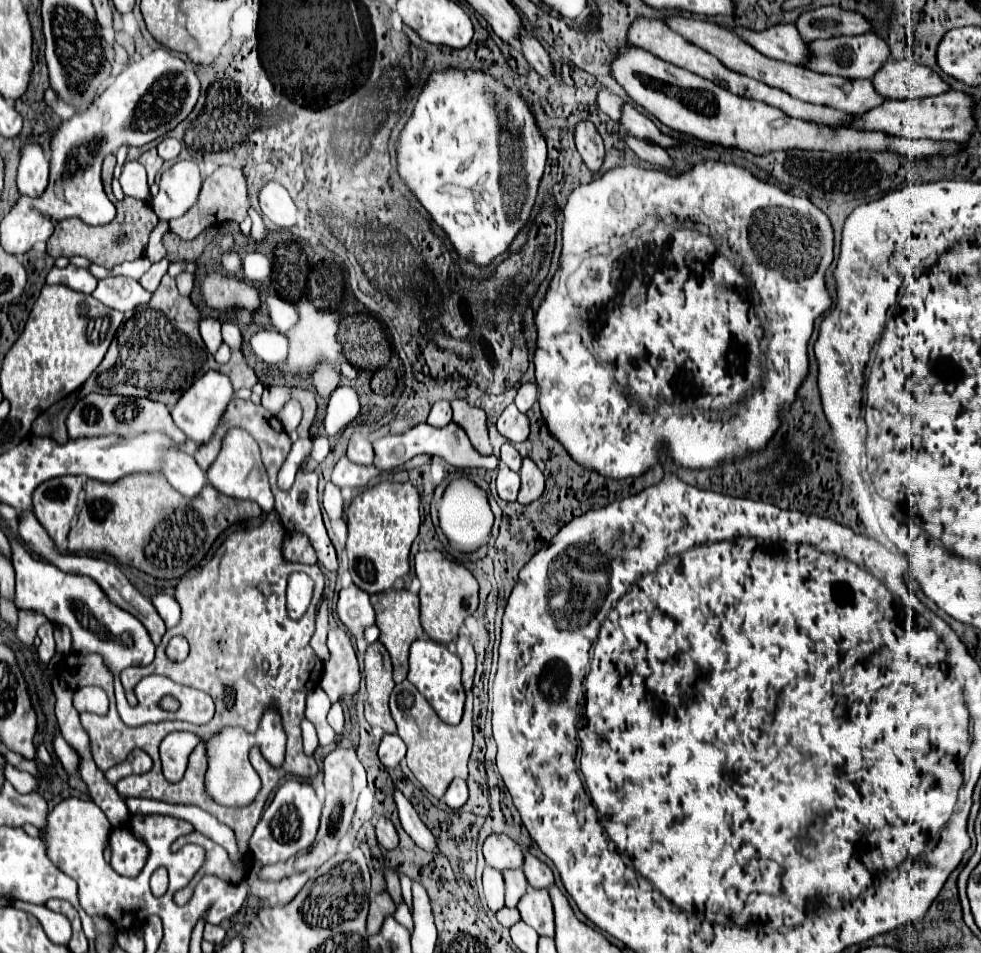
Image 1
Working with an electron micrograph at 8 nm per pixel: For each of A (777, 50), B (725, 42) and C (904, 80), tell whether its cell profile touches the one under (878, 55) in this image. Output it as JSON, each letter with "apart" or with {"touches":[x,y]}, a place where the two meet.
{"A":{"touches":[809,53]},"B":{"touches":[835,74]},"C":{"touches":[881,66]}}

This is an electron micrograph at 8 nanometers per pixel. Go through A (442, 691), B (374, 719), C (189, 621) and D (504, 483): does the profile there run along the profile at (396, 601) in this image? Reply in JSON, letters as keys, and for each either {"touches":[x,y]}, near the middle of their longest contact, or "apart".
{"A":{"touches":[408,655]},"B":{"touches":[390,659]},"C":"apart","D":"apart"}

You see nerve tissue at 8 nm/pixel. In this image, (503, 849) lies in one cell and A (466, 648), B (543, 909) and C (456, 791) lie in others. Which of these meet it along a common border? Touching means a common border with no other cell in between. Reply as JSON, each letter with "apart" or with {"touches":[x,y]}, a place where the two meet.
{"A":"apart","B":"apart","C":"apart"}

